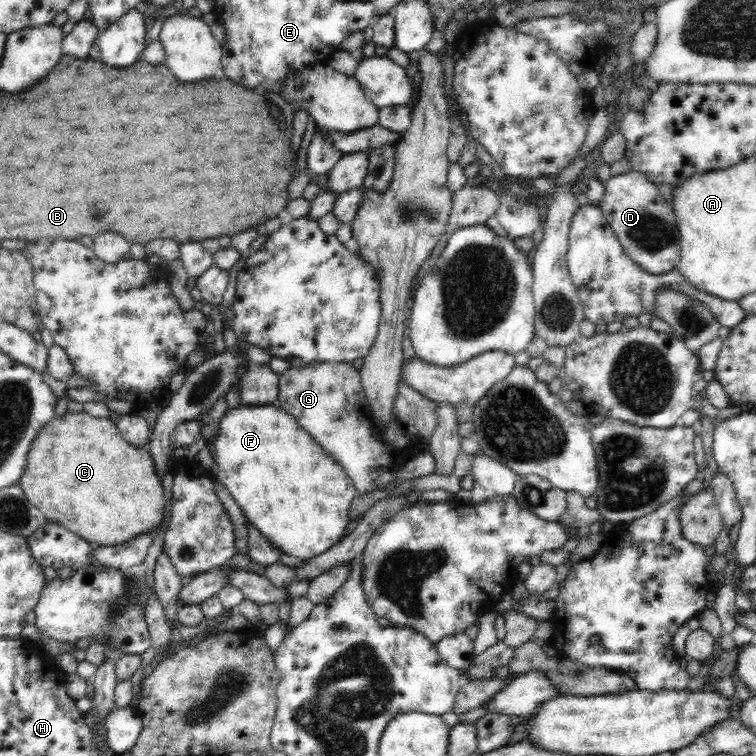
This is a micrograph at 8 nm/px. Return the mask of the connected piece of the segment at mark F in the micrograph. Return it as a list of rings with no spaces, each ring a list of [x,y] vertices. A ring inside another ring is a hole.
[[[239,404],[222,416],[212,443],[220,483],[240,505],[246,520],[284,555],[311,559],[327,552],[341,540],[349,524],[350,506],[358,496],[357,490],[346,470],[299,425],[297,418],[275,404]]]

